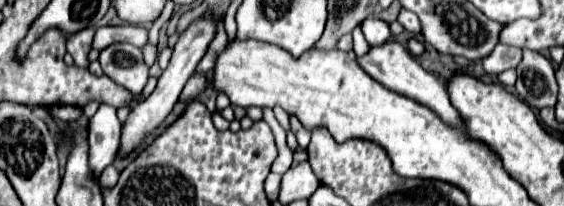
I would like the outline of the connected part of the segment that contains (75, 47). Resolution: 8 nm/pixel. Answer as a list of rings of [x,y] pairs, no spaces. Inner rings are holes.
[[[84,29],[82,33],[76,33],[74,37],[70,37],[70,41],[66,43],[68,47],[68,53],[72,55],[74,59],[74,65],[76,67],[88,67],[90,61],[88,61],[88,53],[92,51],[92,41],[94,41],[94,29]]]

